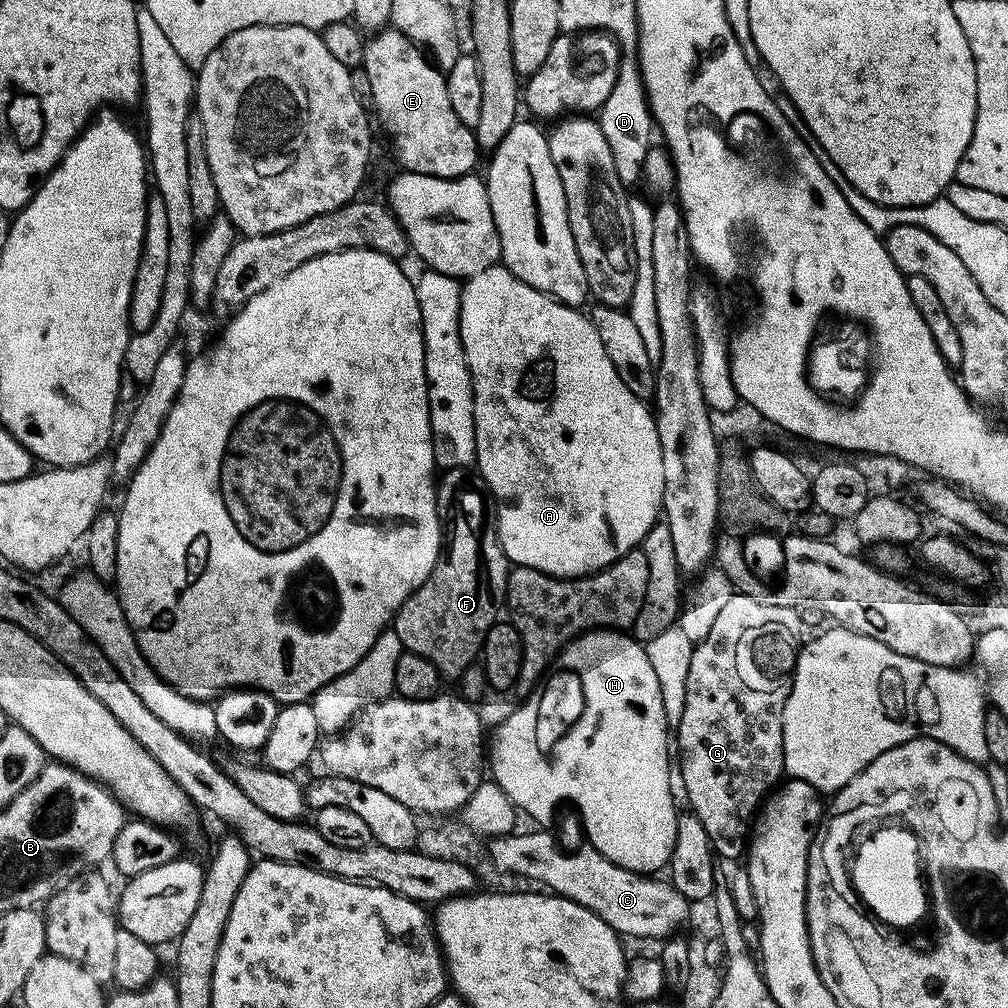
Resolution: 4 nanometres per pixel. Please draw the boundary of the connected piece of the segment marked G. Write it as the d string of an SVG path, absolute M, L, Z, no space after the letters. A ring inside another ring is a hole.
M735 594L719 611L706 638L695 645L690 659L686 702L682 720L674 729L674 744L680 747L680 780L692 807L689 808L691 815L702 822L713 853L719 859L743 857L758 809L785 775L784 707L792 689L792 674L796 671L798 643L792 628L799 626L800 614L795 608L770 606L767 602Z

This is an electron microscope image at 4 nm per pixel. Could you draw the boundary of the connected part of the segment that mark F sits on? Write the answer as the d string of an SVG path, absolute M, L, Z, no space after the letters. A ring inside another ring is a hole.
M466 468L447 469L439 477L436 486L436 508L440 511L442 525L441 554L426 582L415 588L404 605L396 611L394 631L405 652L413 652L429 660L439 670L441 677L459 678L481 655L487 631L497 624L508 591L510 562L504 557L500 539L496 536L489 493L475 471Z

